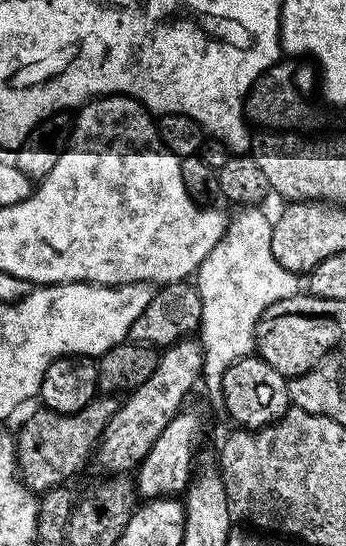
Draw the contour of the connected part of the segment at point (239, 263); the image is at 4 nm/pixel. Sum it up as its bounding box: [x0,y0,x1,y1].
[195,206,299,410]

